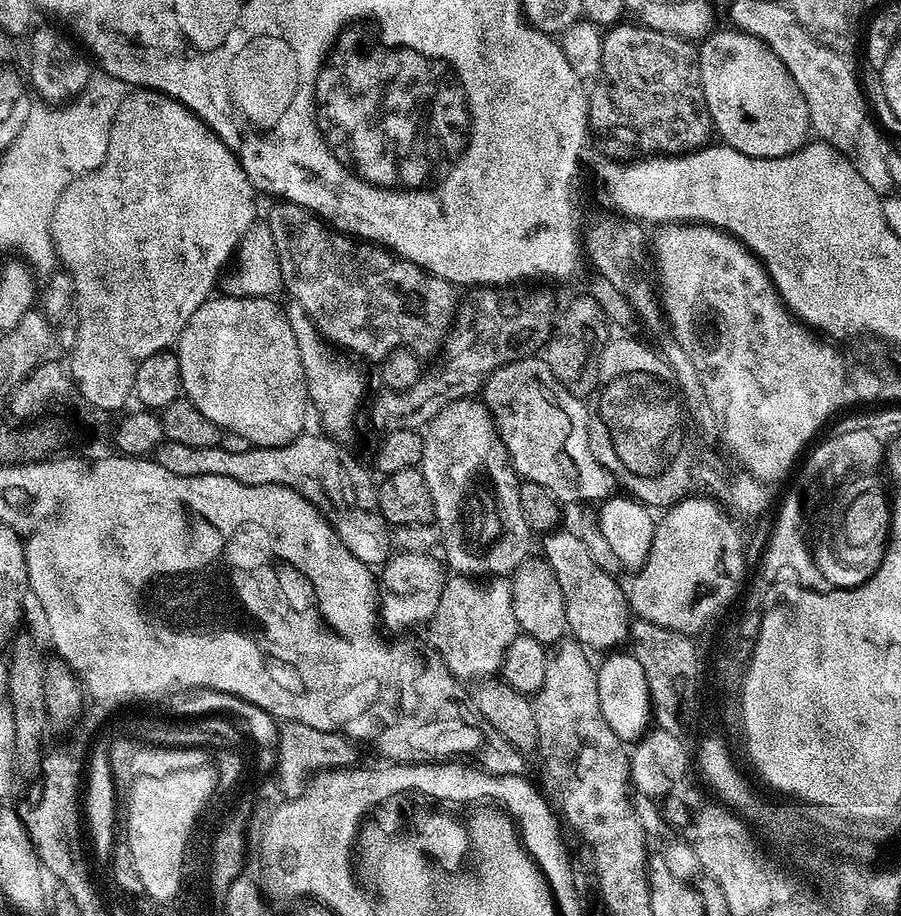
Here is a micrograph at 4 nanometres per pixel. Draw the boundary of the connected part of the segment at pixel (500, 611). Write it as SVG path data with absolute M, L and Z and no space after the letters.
M449 575L442 598L438 598L438 610L434 610L426 628L431 651L436 652L461 681L469 682L475 676L495 677L502 666L506 646L510 646L518 634L511 583L504 578Z

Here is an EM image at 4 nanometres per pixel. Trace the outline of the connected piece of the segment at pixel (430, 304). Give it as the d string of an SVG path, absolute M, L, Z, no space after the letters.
M280 200L273 204L276 205L268 212L266 226L277 250L283 291L289 292L291 299L303 306L325 340L341 349L350 348L373 362L383 360L398 347L411 348L417 354L435 353L441 347L458 303L458 292L453 285L422 270L414 262L393 256L387 248L336 231L294 202Z

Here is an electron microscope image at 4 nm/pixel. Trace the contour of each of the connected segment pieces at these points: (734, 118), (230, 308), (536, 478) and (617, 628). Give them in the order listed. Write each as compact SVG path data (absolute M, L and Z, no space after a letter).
M713 31L698 48L700 77L715 131L727 147L747 156L778 158L796 152L810 136L802 90L770 45L749 32L733 31Z
M216 295L204 300L202 306L198 306L198 310L194 310L194 314L190 314L190 322L186 322L179 340L174 344L174 351L182 370L183 395L187 396L190 402L194 402L194 406L198 406L198 410L202 410L202 414L206 414L206 418L210 418L210 422L214 422L224 432L242 434L242 438L246 438L246 442L250 442L254 448L286 446L302 435L305 431L304 423L308 420L308 412L310 416L308 383L302 370L302 354L298 354L298 338L294 338L294 330L290 330L288 313L283 307L279 308L275 304L277 301L272 298Z
M529 358L498 369L484 383L482 403L492 415L498 434L512 458L512 465L516 467L517 476L530 483L544 486L561 505L576 506L581 502L603 502L617 491L616 477L601 466L598 458L594 458L594 450L590 450L589 405L581 397L570 394L570 390L560 385L558 378L554 378L554 374L548 368L547 360Z
M562 530L558 533L549 535L548 553L546 559L548 565L556 571L558 586L562 586L562 594L566 602L566 622L571 635L579 640L581 644L589 649L595 648L616 648L624 639L630 636L630 600L627 595L620 596L620 584L614 578L613 573L604 572L602 566L594 566L594 558L586 554L586 546L574 538L574 534Z

